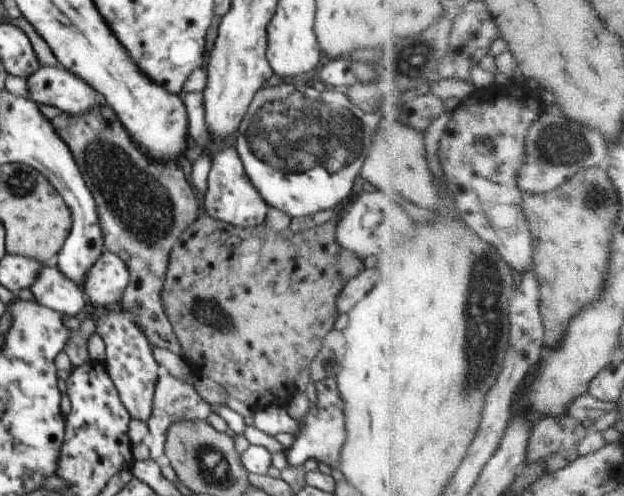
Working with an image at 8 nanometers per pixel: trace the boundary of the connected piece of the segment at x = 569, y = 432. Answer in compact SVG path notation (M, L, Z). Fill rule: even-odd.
M572 415L564 419L560 417L543 419L535 424L524 467L534 465L542 459L546 461L562 448L568 449L568 463L576 463L576 460L580 459L580 445L584 443L589 433L590 428L584 427L584 423Z

